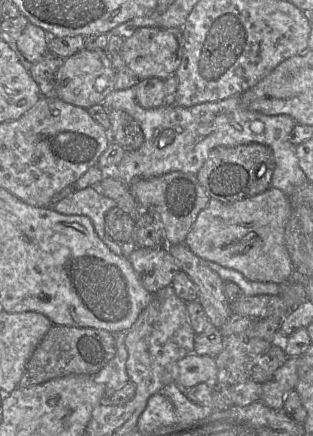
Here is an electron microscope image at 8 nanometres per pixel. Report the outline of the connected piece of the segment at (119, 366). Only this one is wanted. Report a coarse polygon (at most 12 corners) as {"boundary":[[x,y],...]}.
{"boundary":[[126,332],[115,333],[114,357],[95,375],[106,396],[129,381]]}

